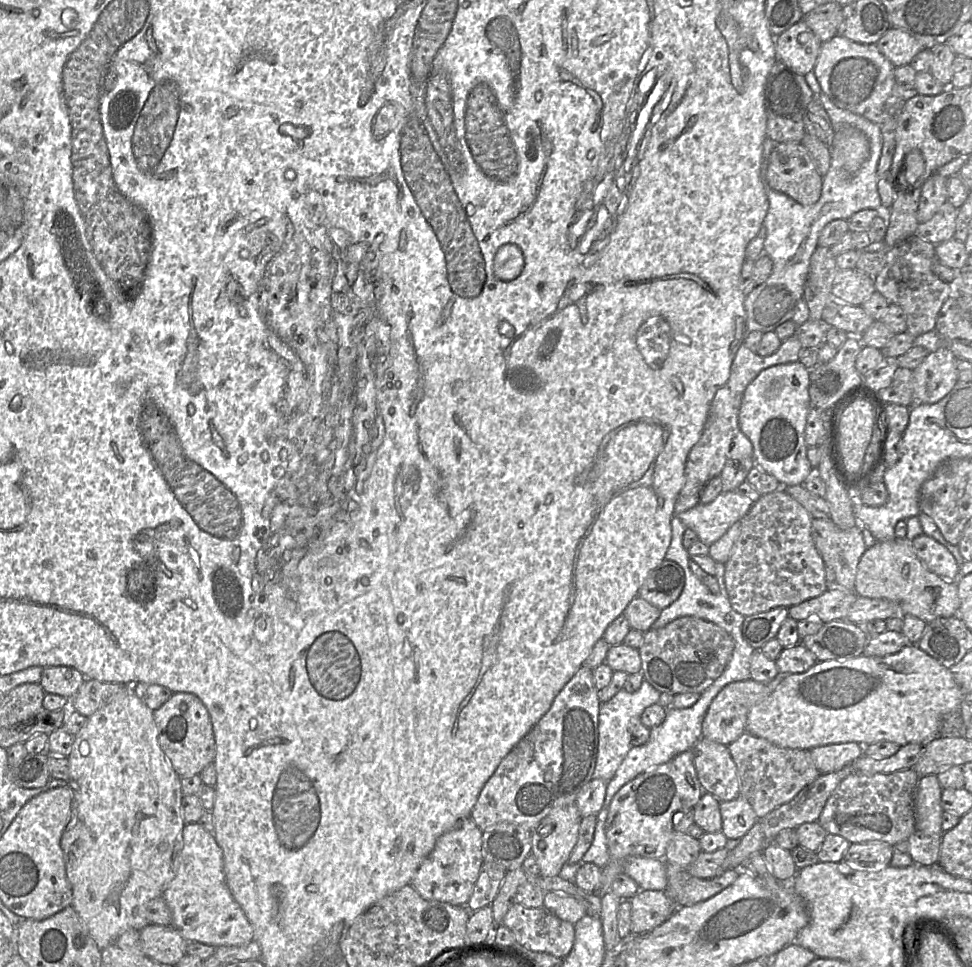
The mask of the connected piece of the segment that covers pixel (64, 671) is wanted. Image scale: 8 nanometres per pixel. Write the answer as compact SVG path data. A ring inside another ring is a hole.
M68 666L42 667L39 684L45 693L57 694L71 699L85 681L80 671Z

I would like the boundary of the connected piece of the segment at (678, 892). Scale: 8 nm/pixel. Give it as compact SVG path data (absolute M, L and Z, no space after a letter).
M666 864L666 869L667 886L664 892L678 907L694 905L713 897L730 886L740 871L728 869L714 878L701 879L676 864Z

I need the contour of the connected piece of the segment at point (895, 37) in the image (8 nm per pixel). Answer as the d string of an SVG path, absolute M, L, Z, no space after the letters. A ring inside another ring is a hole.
M892 27L876 42L876 46L894 67L910 64L913 58L924 49L908 32Z

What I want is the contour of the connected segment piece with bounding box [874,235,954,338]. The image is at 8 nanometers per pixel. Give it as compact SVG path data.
M914 235L893 247L886 248L885 264L874 277L876 291L884 296L890 304L896 304L904 311L907 324L906 332L914 338L935 330L936 319L943 303L954 294L952 285L942 281L932 271L932 265L935 261L938 261L935 254L935 246Z

